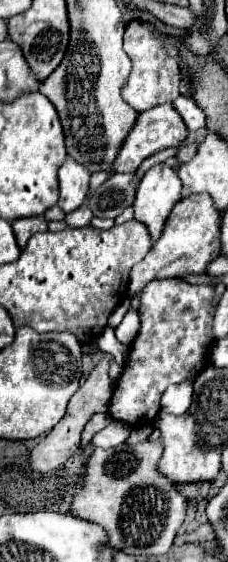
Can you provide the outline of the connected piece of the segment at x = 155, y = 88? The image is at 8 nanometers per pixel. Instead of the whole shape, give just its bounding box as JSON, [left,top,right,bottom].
[123,20,181,112]

